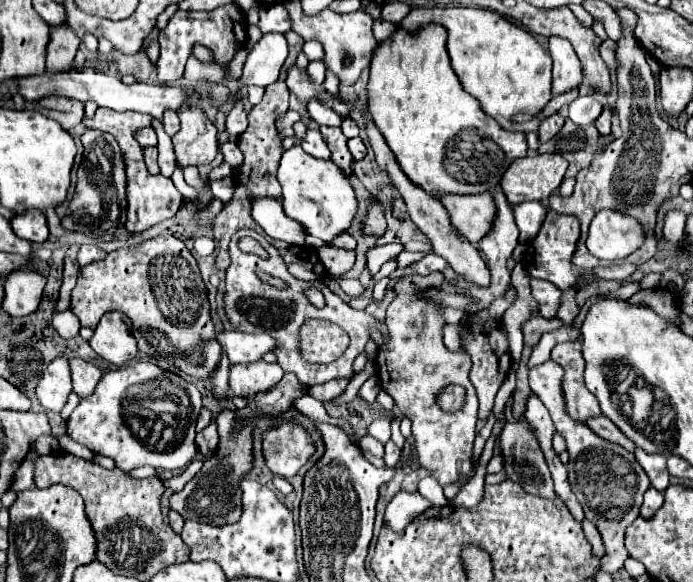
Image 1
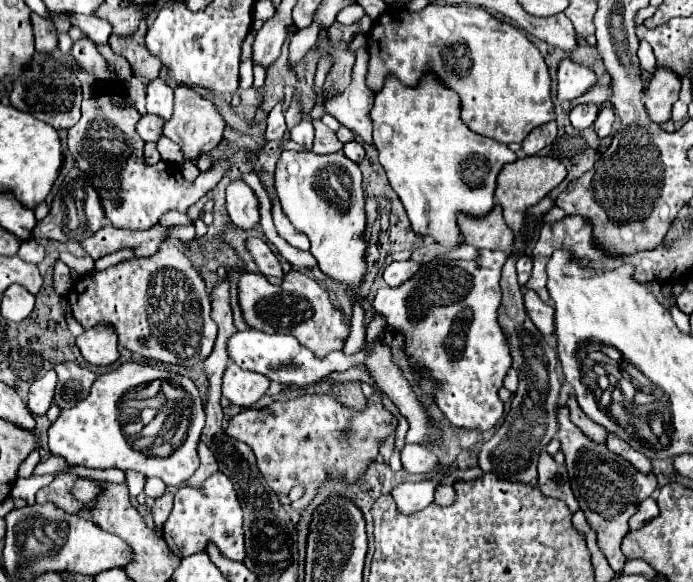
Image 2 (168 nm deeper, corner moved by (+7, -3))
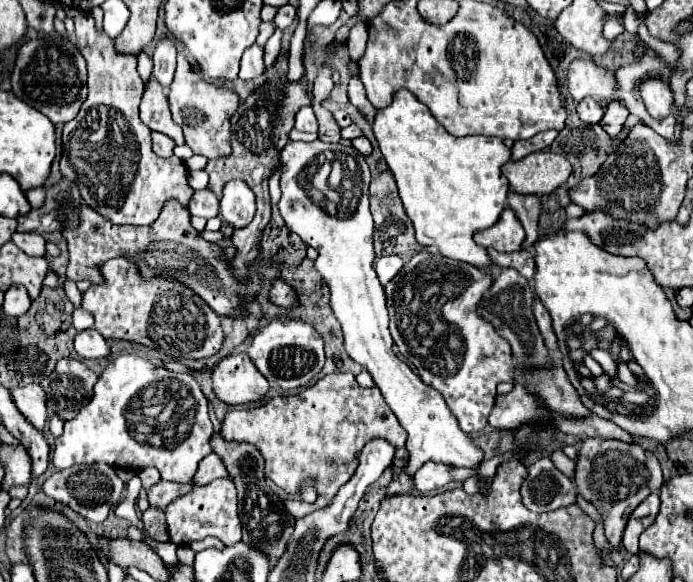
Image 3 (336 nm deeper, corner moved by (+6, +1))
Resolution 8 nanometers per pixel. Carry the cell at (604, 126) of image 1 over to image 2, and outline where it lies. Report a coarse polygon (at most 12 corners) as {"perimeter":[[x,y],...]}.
{"perimeter":[[603,106],[595,124],[599,138],[609,136],[615,112]]}

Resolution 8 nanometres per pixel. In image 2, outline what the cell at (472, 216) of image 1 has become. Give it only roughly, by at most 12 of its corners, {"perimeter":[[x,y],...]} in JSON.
{"perimeter":[[497,204],[485,218],[461,216],[465,244],[513,248],[513,230]]}

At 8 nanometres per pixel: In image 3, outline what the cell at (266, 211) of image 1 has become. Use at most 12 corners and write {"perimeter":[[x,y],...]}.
{"perimeter":[[242,180],[224,186],[222,220],[244,228],[256,214],[256,198]]}

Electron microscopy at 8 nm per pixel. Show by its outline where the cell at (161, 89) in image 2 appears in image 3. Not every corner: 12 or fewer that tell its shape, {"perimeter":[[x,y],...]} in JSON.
{"perimeter":[[156,44],[154,80],[168,92],[176,70],[176,44]]}

